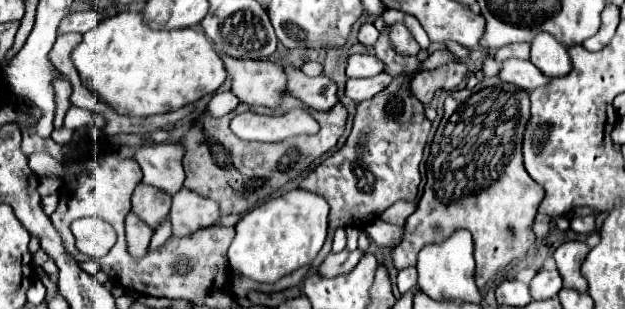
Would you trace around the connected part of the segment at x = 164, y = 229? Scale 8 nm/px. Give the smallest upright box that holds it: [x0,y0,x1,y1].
[149,218,171,250]

